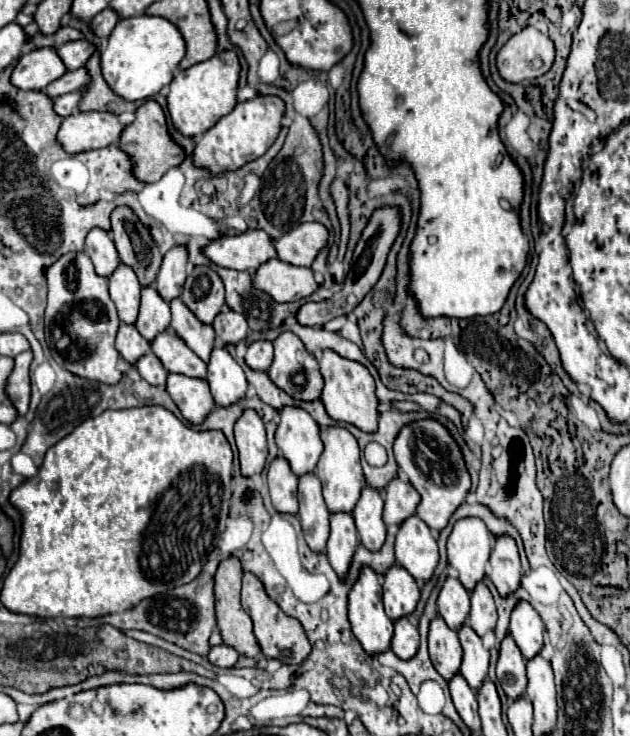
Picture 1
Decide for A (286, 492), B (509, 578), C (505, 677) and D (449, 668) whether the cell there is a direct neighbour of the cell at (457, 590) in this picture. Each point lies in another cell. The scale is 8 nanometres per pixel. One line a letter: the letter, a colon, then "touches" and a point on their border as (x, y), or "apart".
A: apart
B: apart
C: apart
D: touches (446, 622)

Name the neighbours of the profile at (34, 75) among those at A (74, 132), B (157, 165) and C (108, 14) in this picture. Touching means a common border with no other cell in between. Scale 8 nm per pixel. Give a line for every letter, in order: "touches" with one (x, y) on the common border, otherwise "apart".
A: apart
B: apart
C: apart

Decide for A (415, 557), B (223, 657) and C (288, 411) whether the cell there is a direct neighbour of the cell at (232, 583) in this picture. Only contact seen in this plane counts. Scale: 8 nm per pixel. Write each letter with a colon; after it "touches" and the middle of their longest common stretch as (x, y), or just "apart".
A: apart
B: touches (233, 647)
C: apart

